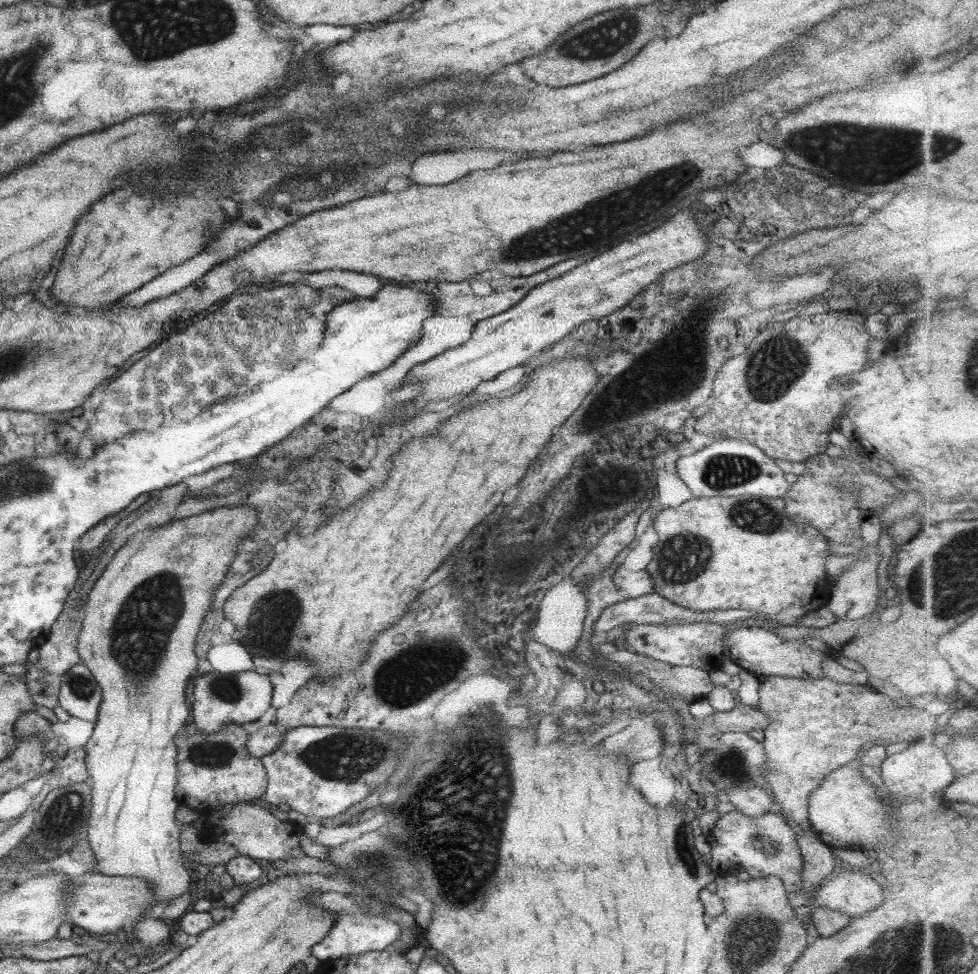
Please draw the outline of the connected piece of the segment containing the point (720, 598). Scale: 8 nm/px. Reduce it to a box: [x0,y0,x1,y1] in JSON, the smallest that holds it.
[646,495,829,624]

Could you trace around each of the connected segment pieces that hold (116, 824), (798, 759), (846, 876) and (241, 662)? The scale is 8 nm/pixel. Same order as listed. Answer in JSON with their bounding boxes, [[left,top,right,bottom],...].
[[76,506,257,957],[757,676,905,833],[814,868,884,917],[204,639,253,673]]

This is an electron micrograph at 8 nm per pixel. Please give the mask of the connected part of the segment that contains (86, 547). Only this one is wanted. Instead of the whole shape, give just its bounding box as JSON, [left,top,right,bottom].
[78,502,145,552]

